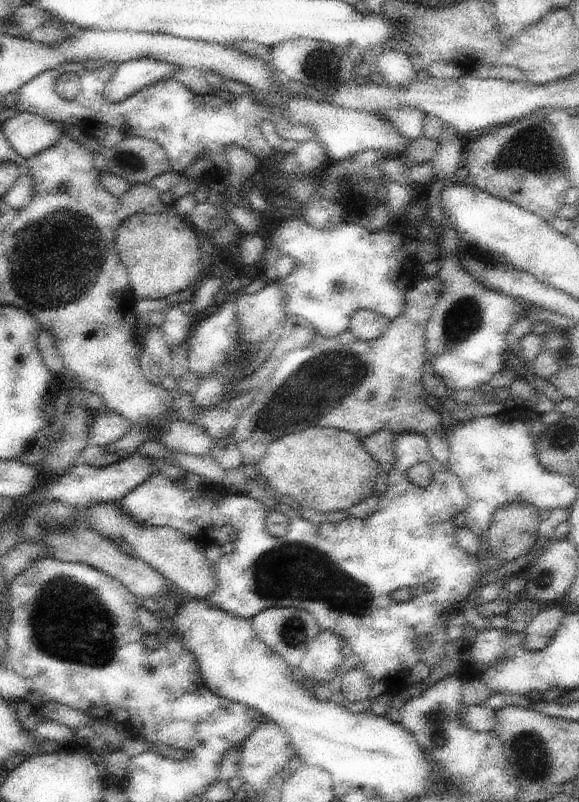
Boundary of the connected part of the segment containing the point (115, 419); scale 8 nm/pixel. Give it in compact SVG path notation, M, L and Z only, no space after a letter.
M107 409L91 420L90 443L96 446L108 446L120 440L132 428L132 422L117 412Z

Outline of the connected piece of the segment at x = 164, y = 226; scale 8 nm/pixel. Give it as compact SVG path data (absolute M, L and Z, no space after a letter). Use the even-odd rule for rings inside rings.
M168 204L167 209L158 214L134 213L120 224L115 240L136 301L172 299L175 293L201 280L200 235L187 217L178 213L174 204Z

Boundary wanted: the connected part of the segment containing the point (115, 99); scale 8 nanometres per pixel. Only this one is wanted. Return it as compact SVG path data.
M151 58L124 61L116 65L110 82L104 88L106 102L120 104L143 88L173 77L177 68L169 62Z

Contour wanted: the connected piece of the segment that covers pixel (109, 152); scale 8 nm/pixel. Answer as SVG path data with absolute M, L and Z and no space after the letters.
M124 137L116 146L104 150L106 168L130 184L148 183L170 170L166 150L144 137Z

